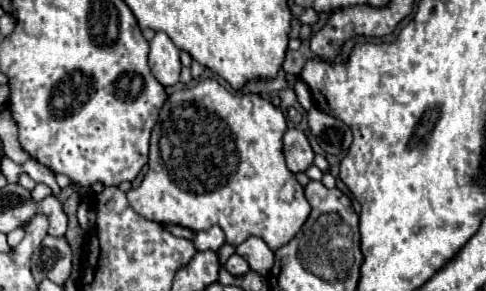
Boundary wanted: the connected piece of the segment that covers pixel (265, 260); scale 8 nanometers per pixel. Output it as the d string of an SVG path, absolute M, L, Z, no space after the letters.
M248 237L244 243L236 247L236 253L248 261L250 269L262 275L268 273L268 269L274 265L274 253L260 237Z

